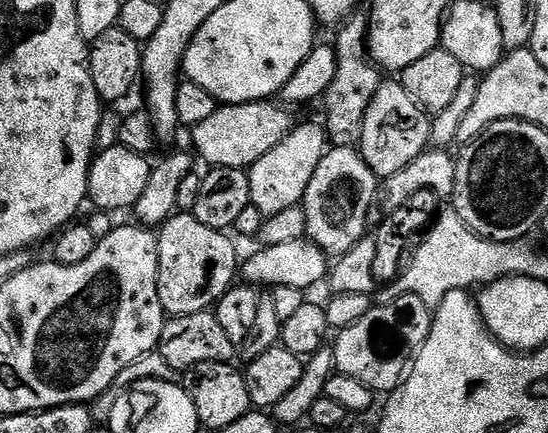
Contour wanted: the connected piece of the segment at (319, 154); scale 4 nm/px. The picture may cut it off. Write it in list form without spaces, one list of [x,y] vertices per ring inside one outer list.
[[[318,121],[296,125],[289,136],[277,144],[277,148],[265,152],[261,160],[250,166],[251,204],[264,216],[285,212],[285,208],[300,205],[305,196],[305,188],[309,188],[309,180],[313,180],[313,172],[317,172],[317,164],[321,164],[328,149],[327,131]]]

